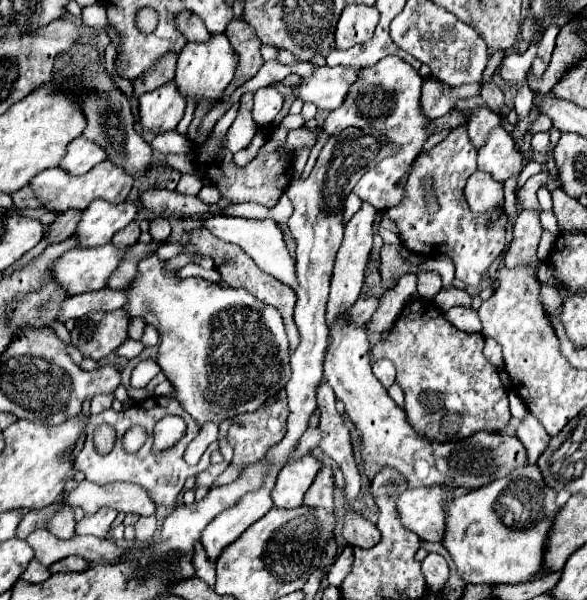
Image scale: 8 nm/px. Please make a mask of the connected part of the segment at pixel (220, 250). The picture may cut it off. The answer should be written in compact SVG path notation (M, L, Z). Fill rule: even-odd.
M197 229L197 231L193 231L193 233L191 233L191 245L193 245L195 253L199 253L201 257L211 257L211 259L215 261L215 269L221 273L225 285L229 285L229 287L241 287L241 289L249 291L251 295L255 295L255 297L257 297L259 301L263 301L265 305L273 305L273 307L281 313L281 317L283 317L283 321L285 321L285 329L287 329L287 335L289 335L289 347L295 349L295 347L299 345L299 333L297 333L297 325L295 325L295 321L293 321L295 293L293 293L291 287L287 287L287 285L283 285L279 279L263 273L263 271L255 265L255 261L253 261L241 247L237 247L237 245L233 245L233 243L227 243L227 241L223 241L223 239L219 239L219 237L215 237L215 235L209 233L207 229Z

